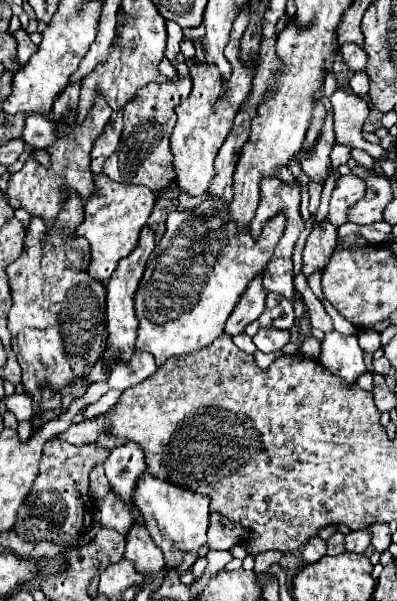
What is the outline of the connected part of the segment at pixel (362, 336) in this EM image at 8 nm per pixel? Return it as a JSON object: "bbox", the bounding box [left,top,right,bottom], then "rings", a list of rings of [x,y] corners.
{"bbox":[358,330,380,352],"rings":[[[358,330],[358,340],[360,340],[360,348],[364,352],[376,352],[380,348],[380,334],[374,330]]]}

